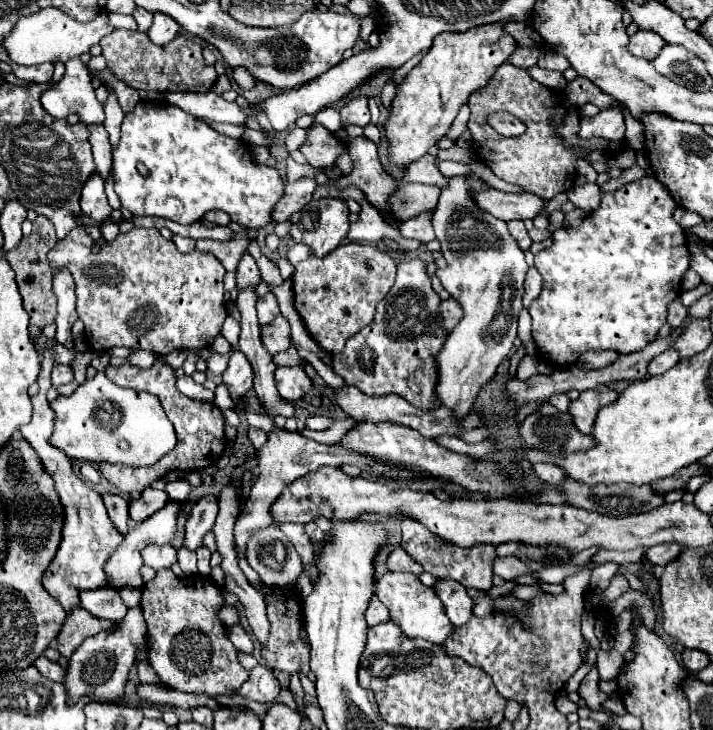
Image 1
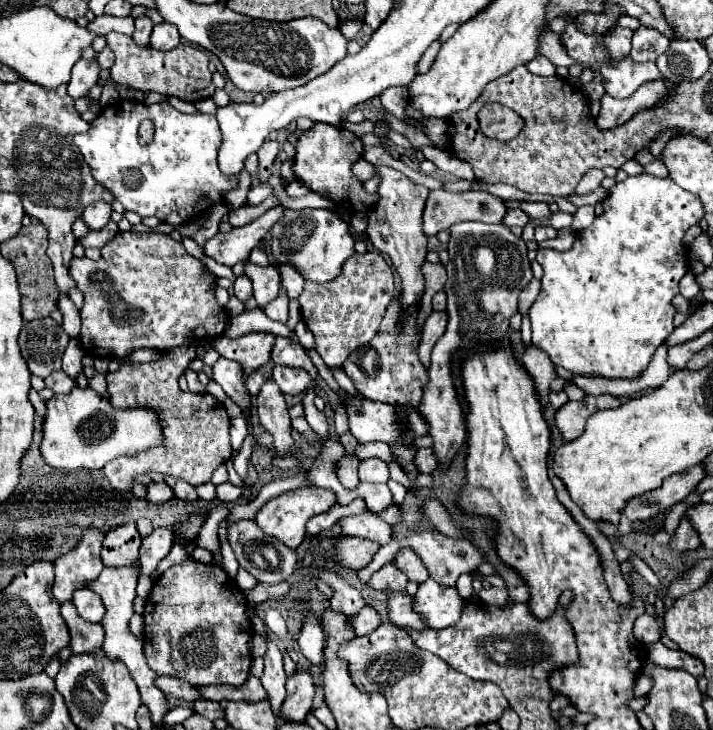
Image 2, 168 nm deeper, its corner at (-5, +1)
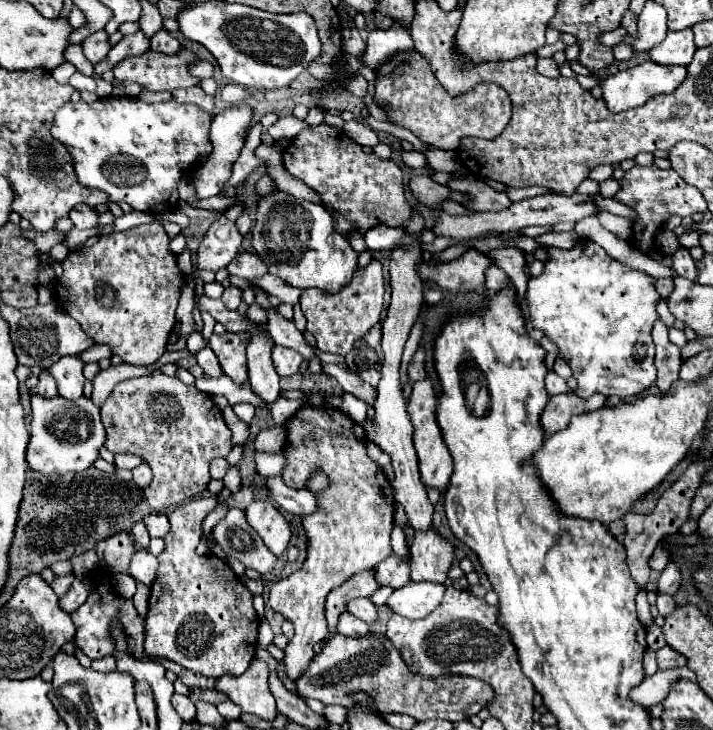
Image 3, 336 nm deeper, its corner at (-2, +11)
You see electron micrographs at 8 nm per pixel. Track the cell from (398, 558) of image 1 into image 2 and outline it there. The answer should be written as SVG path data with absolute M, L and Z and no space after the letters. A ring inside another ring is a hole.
M391 561L383 565L377 573L373 573L369 585L379 591L403 591L407 585L407 575L403 575L403 571L399 571Z

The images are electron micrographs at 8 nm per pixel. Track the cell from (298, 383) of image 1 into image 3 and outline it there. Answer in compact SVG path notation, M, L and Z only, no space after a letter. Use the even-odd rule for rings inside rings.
M280 345L274 347L272 359L274 359L274 367L276 367L276 371L278 371L280 377L290 377L290 375L294 375L294 373L300 369L302 361L304 361L304 357L302 357L298 351L294 351L294 349L284 349L284 347L280 347Z

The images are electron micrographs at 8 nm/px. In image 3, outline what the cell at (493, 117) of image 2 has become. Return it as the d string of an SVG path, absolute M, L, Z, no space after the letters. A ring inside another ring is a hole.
M416 49L394 53L386 63L380 65L376 73L376 103L386 103L384 113L388 119L400 127L410 129L422 141L438 147L456 151L462 137L498 137L510 121L512 103L508 93L496 83L480 83L468 93L452 97L446 101L446 89L440 85L432 73L428 61Z

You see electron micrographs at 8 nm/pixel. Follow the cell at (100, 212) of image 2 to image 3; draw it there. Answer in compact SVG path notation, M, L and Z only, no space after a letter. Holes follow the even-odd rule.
M76 205L76 209L72 209L68 217L76 229L92 229L98 225L98 213L88 205Z

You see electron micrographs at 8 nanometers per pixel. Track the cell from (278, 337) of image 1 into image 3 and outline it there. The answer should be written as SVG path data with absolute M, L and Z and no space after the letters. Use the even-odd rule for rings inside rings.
M224 333L208 339L208 347L216 353L220 367L224 375L228 375L236 385L242 385L248 381L246 373L246 361L244 361L244 349L248 345L248 333Z

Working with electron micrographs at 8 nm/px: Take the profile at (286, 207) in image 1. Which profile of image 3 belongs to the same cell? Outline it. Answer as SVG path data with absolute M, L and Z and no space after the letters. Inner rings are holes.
M220 215L220 219L212 223L196 251L196 267L214 273L220 271L236 257L240 243L242 235L238 233L234 221L228 221L224 215Z

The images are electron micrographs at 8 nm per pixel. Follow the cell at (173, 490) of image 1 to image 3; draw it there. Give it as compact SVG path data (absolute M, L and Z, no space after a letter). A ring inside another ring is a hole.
M140 463L138 467L132 469L132 479L134 479L134 483L136 483L140 489L144 489L144 485L148 485L150 475L152 475L152 471L150 471L148 465L144 465L144 463Z

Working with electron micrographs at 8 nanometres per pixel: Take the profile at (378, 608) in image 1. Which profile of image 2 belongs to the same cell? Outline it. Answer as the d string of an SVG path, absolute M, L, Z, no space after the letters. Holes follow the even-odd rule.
M365 605L353 619L351 619L351 625L355 627L355 633L357 635L367 635L371 631L375 631L375 627L379 627L381 623L381 615L377 613L375 607L371 605Z

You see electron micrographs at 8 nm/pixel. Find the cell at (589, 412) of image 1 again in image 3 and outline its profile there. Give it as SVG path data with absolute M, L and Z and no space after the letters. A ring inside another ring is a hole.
M574 393L550 397L546 409L540 415L540 425L542 425L544 435L552 435L556 431L562 431L564 427L568 427L570 419L574 415L602 409L606 405L606 401L608 399L604 395L592 395L588 399L580 399Z

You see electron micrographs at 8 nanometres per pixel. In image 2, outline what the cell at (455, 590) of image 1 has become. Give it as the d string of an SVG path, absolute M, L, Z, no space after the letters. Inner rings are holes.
M427 579L415 593L415 607L431 629L445 629L461 619L465 599L457 593L455 587Z

